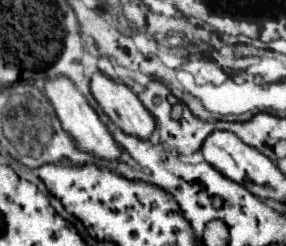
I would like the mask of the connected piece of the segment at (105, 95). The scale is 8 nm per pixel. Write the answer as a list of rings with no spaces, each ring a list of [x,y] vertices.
[[[96,73],[90,85],[94,99],[120,131],[140,139],[150,139],[156,119],[126,85],[116,83],[102,73]]]

